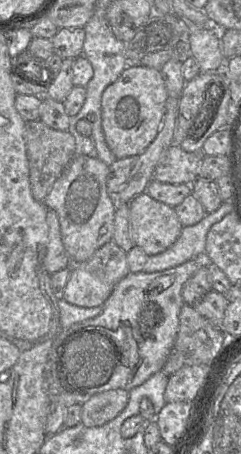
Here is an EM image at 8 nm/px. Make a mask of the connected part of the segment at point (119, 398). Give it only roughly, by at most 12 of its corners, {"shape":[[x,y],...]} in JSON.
{"shape":[[112,389],[82,405],[81,422],[99,427],[127,406],[129,392]]}

